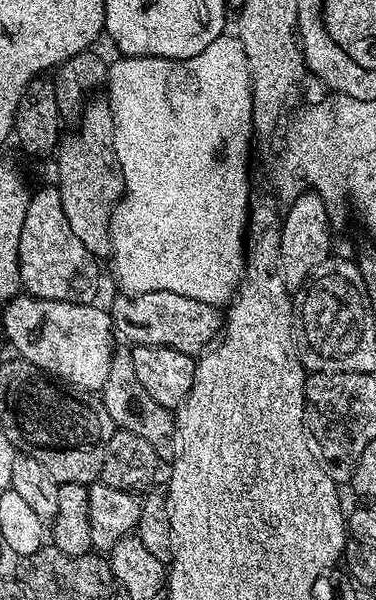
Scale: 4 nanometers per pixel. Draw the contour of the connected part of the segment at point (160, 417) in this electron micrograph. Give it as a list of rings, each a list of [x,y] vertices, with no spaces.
[[[117,347],[113,351],[110,374],[106,374],[106,382],[102,389],[102,403],[106,414],[110,414],[113,425],[119,431],[138,434],[138,438],[146,438],[146,442],[154,446],[156,455],[161,461],[171,461],[173,413],[169,409],[158,406],[158,402],[154,402],[154,398],[146,394],[146,389],[142,387],[142,382],[138,382],[138,374],[134,370],[132,348],[123,347]]]

